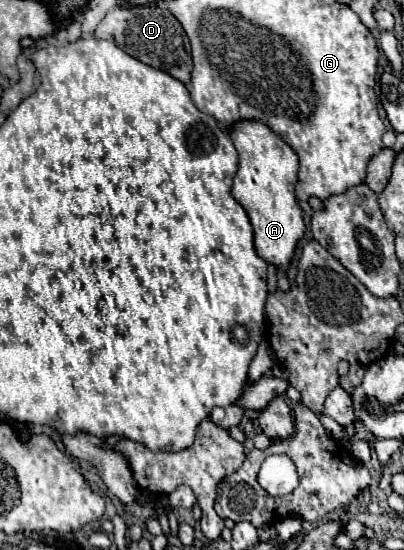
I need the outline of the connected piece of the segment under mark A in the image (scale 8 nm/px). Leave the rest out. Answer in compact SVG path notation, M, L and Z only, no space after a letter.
M238 120L230 126L230 138L238 150L240 162L232 184L232 196L246 210L254 228L254 246L266 262L286 268L298 240L304 236L302 210L294 196L298 176L298 156L272 128L258 120Z

